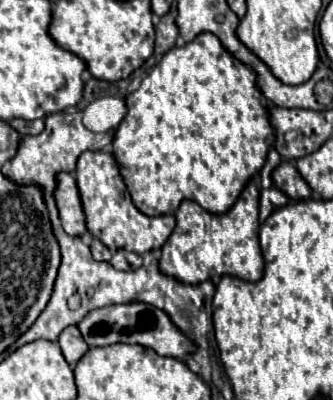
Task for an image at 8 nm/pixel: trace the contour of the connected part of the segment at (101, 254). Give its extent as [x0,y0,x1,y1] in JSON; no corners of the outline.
[90,240,112,262]

